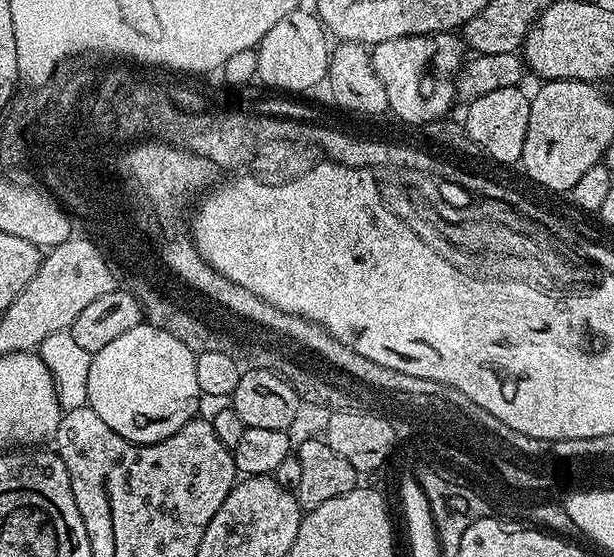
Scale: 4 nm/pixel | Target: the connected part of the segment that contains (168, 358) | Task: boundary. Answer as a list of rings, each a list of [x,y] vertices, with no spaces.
[[[141,321],[137,327],[122,333],[122,337],[114,337],[114,341],[110,341],[110,345],[102,345],[102,349],[94,352],[92,364],[90,365],[90,381],[88,382],[88,401],[87,406],[94,409],[94,413],[98,413],[98,417],[102,417],[102,421],[106,421],[106,425],[110,425],[110,429],[114,429],[114,433],[118,433],[122,437],[126,437],[132,443],[157,443],[166,437],[170,437],[174,433],[178,433],[178,429],[182,429],[182,425],[186,425],[190,420],[197,418],[200,407],[201,393],[198,385],[198,369],[196,368],[197,354],[192,352],[182,344],[181,341],[171,336],[164,329],[156,328],[154,325]]]

